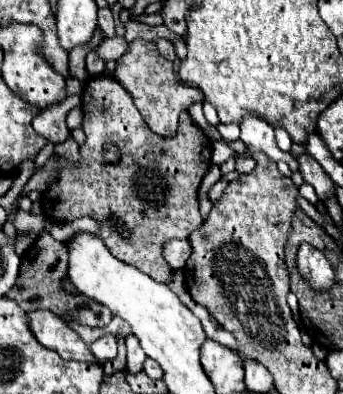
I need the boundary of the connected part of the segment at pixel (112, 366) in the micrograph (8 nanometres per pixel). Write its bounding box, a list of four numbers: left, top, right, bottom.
[102,336,126,377]

